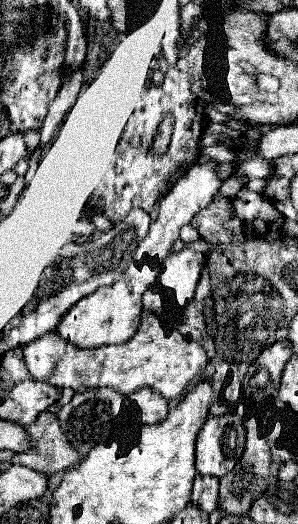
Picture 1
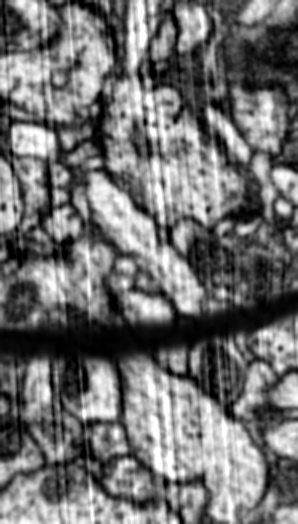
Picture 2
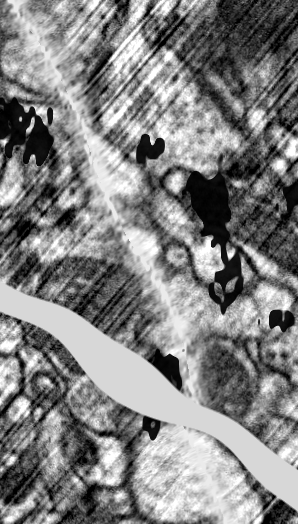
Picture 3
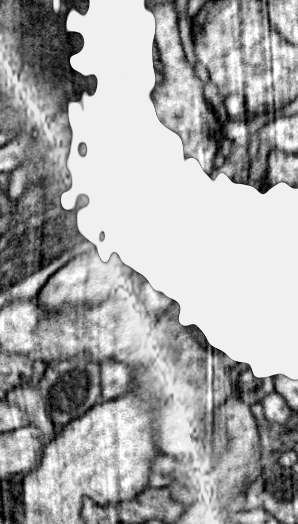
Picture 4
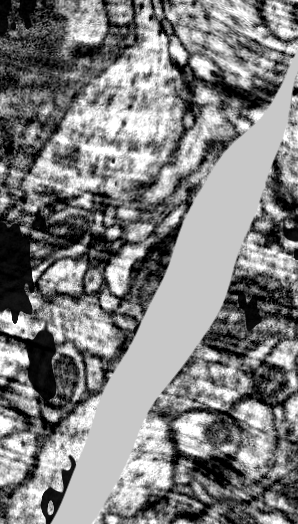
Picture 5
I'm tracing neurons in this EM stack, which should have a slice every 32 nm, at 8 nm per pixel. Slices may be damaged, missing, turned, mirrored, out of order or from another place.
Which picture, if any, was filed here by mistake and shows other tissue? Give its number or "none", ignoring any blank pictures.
none

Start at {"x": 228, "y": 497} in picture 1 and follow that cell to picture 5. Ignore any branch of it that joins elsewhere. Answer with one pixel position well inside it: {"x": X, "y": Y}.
{"x": 259, "y": 441}

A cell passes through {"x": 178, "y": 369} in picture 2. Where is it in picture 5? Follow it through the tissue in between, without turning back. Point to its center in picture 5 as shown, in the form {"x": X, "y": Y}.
{"x": 93, "y": 370}

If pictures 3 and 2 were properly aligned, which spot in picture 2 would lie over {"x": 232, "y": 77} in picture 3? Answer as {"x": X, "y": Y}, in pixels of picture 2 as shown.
{"x": 235, "y": 119}

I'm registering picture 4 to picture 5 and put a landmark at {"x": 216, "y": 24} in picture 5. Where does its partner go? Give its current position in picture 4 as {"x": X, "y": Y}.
{"x": 244, "y": 52}

